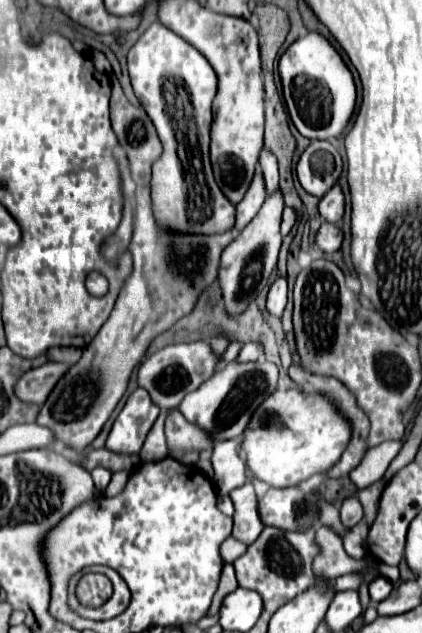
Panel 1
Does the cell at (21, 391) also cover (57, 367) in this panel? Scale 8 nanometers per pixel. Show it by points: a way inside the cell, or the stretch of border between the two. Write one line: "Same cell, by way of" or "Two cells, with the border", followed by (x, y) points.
Same cell, by way of (26, 392), (40, 376)

